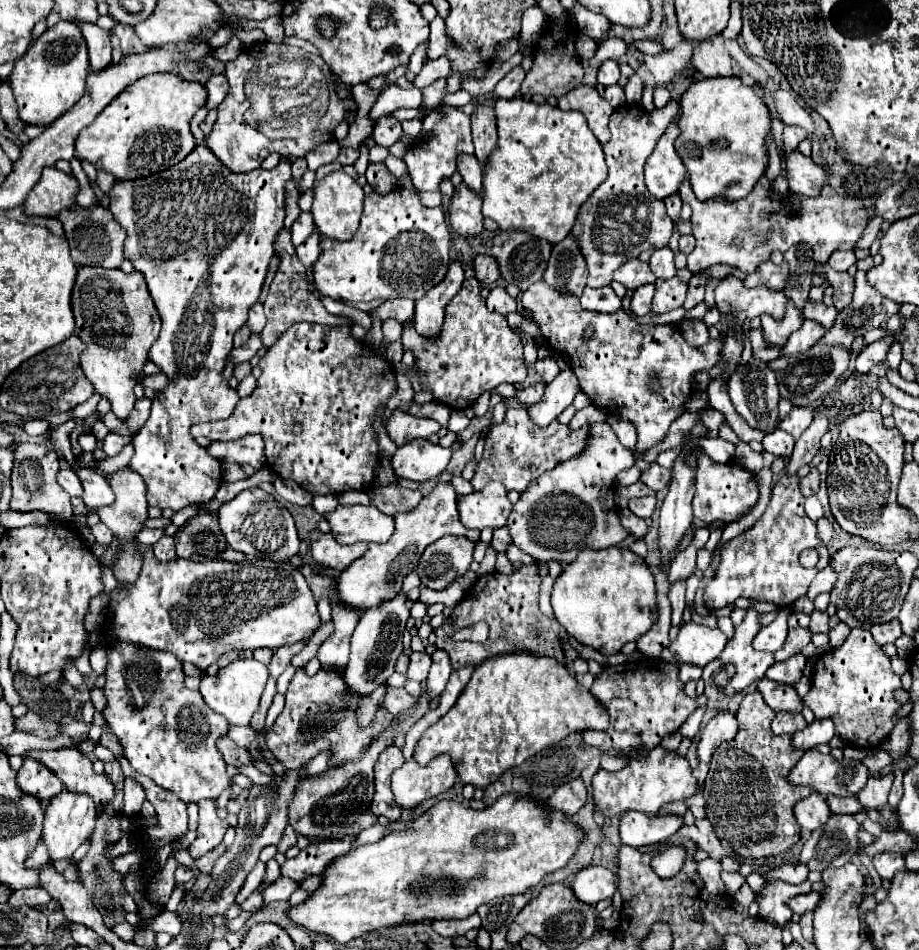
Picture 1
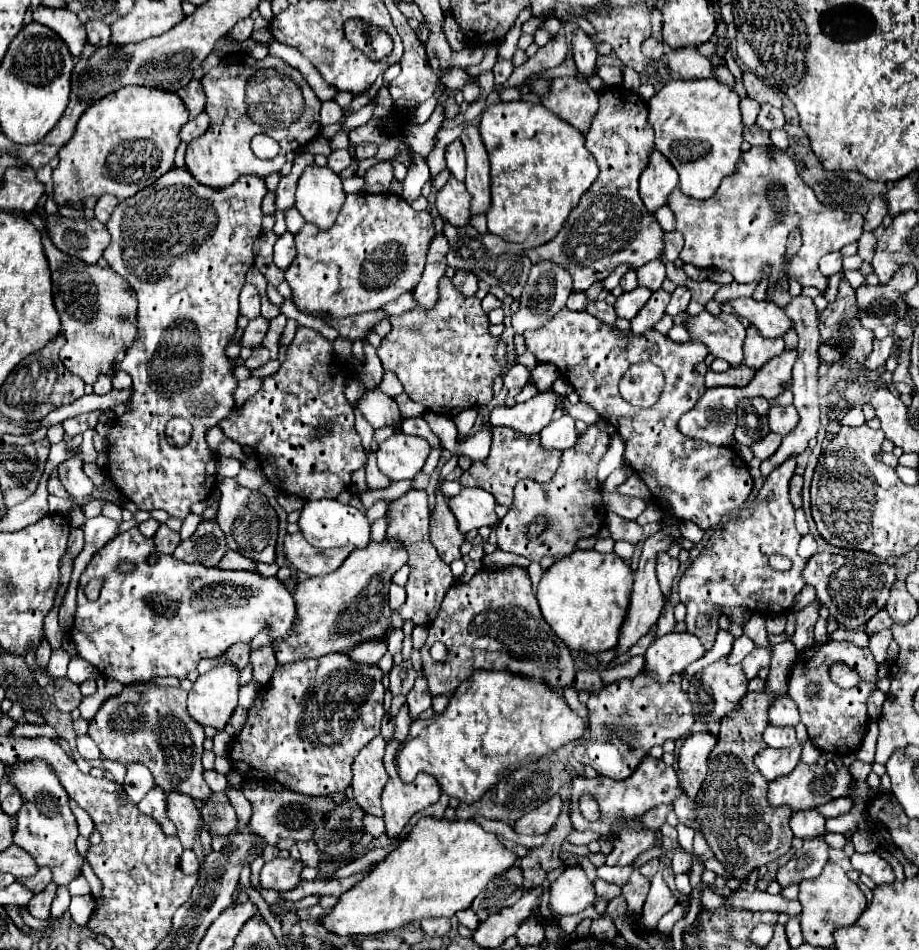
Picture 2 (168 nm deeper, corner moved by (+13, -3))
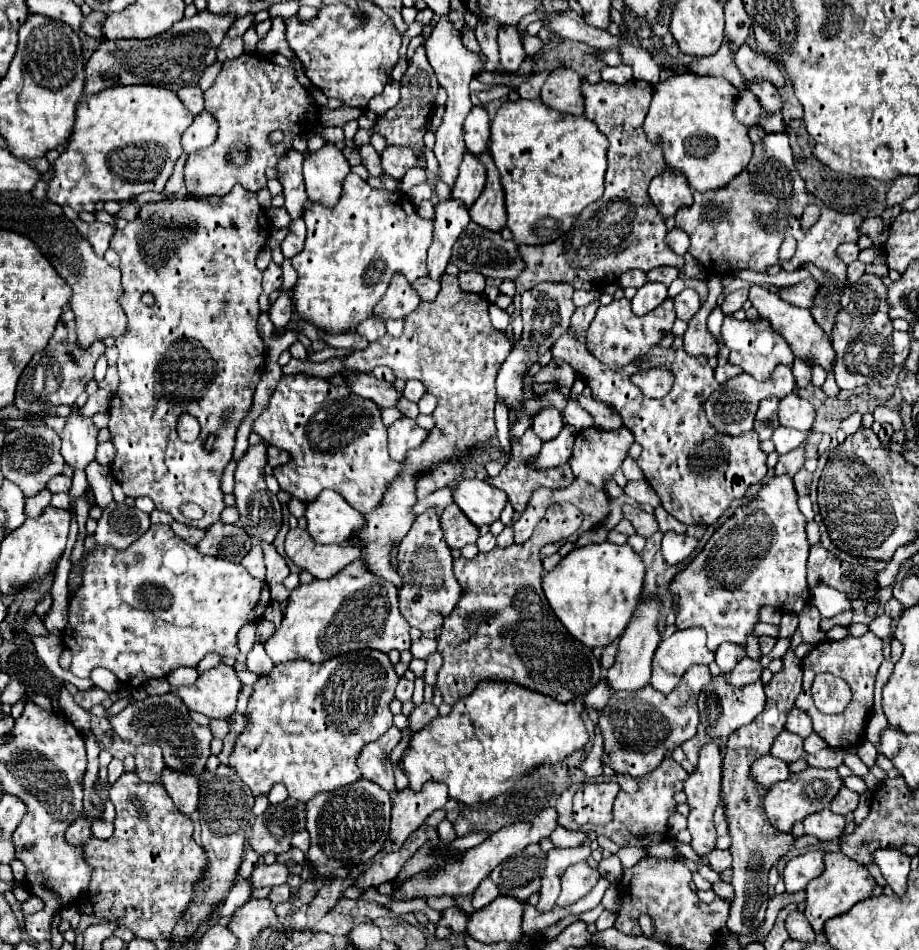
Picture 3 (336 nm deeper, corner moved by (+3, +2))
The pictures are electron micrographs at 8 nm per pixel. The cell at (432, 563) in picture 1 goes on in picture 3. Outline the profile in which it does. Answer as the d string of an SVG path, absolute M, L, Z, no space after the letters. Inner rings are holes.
M455 504L447 506L441 514L441 528L445 532L445 540L451 548L463 548L479 538L479 528L475 528Z

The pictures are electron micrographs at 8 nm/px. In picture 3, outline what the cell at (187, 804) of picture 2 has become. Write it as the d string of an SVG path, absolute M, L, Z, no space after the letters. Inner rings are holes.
M163 768L161 772L161 784L167 788L171 798L175 800L175 806L183 814L191 814L197 810L199 802L199 782L191 774L183 774L171 768Z

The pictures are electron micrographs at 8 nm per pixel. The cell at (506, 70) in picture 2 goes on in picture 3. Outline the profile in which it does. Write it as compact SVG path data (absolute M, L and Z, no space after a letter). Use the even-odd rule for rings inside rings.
M501 26L499 34L497 34L497 44L499 44L499 58L501 64L505 66L505 70L515 72L521 62L527 58L523 46L521 46L521 38L515 26Z

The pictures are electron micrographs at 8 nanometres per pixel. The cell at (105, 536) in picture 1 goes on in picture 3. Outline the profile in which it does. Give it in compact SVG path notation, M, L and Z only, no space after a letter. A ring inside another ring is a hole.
M111 502L97 520L95 540L99 544L123 550L133 544L143 532L147 532L149 526L149 514L137 510L135 506L129 508L127 504Z

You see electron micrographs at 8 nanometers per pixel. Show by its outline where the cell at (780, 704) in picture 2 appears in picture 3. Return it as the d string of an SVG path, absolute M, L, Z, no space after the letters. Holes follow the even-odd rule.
M793 708L787 716L787 724L785 724L785 730L787 732L793 732L801 738L807 738L811 732L813 732L813 726L811 726L811 718L805 714L805 712L799 712L799 708Z

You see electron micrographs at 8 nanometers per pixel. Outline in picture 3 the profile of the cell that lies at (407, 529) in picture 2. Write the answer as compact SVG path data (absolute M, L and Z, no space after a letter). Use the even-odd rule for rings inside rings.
M429 508L415 518L409 534L399 544L397 562L397 572L403 578L403 584L399 588L399 610L403 618L421 632L437 630L459 602L461 588L453 574L451 550L443 538L435 508Z

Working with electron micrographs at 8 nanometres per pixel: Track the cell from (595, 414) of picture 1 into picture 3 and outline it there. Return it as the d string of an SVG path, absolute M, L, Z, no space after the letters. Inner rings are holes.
M565 426L557 438L543 444L541 452L535 458L531 458L527 466L533 470L551 470L551 468L567 464L573 452L575 432L577 430L573 426Z

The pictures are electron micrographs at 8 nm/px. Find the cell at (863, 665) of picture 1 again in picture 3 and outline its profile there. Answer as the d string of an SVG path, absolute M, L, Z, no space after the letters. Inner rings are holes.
M871 630L861 638L847 636L847 638L837 640L837 642L827 640L823 644L815 646L803 658L803 690L797 696L795 706L799 710L803 710L813 720L813 730L827 742L829 748L849 748L849 746L855 746L863 738L865 720L867 720L867 716L869 716L869 712L873 708L873 686L875 686L875 676L877 676L877 670L879 670L881 662L883 662L883 642ZM823 672L839 676L851 686L853 700L851 700L851 704L847 706L847 710L843 714L829 716L829 714L819 712L815 708L815 704L813 704L811 682L813 682L813 676L823 674Z

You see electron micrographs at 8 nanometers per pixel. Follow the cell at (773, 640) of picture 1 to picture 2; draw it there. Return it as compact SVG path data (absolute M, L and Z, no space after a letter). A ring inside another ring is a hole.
M741 635L741 637L735 639L735 643L733 643L733 649L731 649L731 653L729 653L729 663L731 663L731 665L741 663L753 649L755 649L755 643L753 643L747 635Z

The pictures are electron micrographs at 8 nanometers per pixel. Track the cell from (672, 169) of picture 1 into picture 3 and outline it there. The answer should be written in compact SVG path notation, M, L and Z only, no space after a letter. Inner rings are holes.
M665 170L665 174L657 176L649 186L649 196L655 204L655 208L661 212L661 216L669 218L675 216L675 212L683 206L689 206L693 202L691 188L683 176L671 176L671 172Z

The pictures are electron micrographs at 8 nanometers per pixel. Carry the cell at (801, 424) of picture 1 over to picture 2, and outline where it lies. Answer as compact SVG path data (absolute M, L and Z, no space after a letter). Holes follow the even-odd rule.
M787 405L787 407L771 407L769 409L769 427L773 433L777 435L787 435L795 429L799 421L799 413L793 405Z

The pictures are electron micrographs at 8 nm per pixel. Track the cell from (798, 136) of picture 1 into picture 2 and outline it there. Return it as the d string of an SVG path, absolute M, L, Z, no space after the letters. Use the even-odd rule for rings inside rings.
M763 105L757 117L757 125L761 131L773 131L773 129L783 129L785 127L785 117L783 111L771 107L771 105Z

